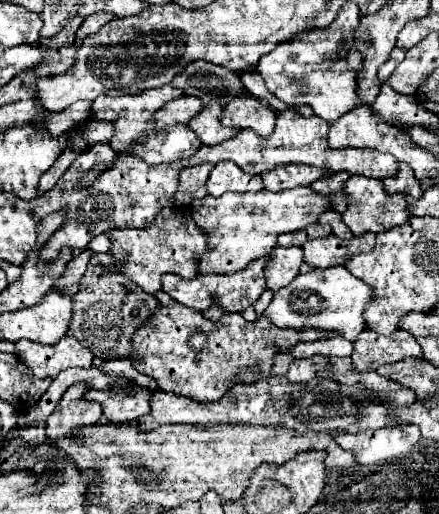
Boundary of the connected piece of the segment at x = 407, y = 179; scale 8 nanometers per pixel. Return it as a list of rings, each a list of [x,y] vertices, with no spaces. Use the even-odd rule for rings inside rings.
[[[398,162],[398,172],[395,178],[386,178],[383,180],[387,192],[400,192],[410,196],[410,198],[420,198],[422,196],[422,186],[416,180],[413,170],[406,162]],[[392,190],[393,191],[389,191]]]

